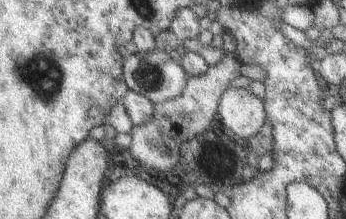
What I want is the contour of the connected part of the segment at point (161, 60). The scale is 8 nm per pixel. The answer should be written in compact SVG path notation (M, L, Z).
M161 50L126 54L121 66L127 89L154 103L173 99L186 83L186 73Z

